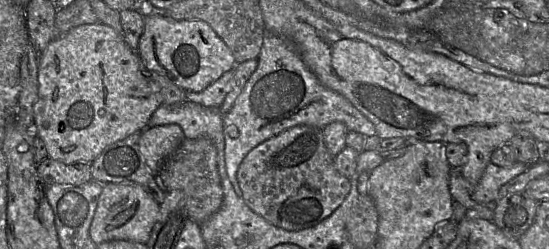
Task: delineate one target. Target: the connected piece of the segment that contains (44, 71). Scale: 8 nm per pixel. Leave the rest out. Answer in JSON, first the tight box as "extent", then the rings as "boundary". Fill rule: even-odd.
{"extent":[33,22,163,164],"boundary":[[[102,22],[58,34],[40,56],[38,97],[33,108],[35,132],[45,143],[48,156],[66,164],[93,162],[108,145],[147,128],[152,114],[163,104],[163,97],[143,67],[123,35]]]}

